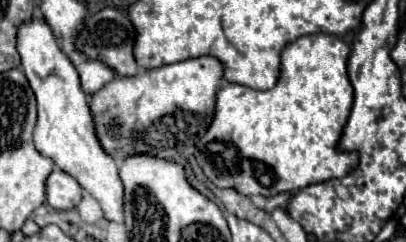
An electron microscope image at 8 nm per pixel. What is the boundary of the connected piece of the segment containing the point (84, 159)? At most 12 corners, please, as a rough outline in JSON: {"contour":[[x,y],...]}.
{"contour":[[44,20],[16,48],[38,100],[36,150],[124,222],[118,166]]}

